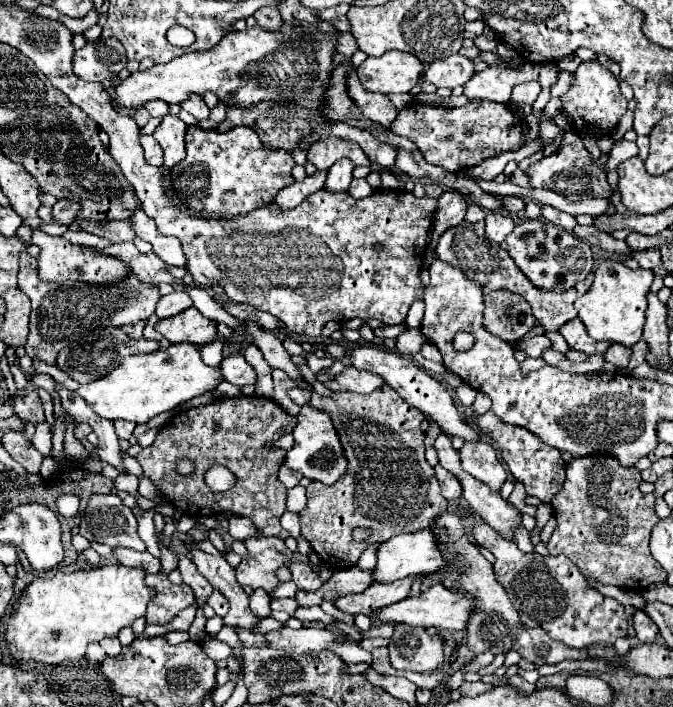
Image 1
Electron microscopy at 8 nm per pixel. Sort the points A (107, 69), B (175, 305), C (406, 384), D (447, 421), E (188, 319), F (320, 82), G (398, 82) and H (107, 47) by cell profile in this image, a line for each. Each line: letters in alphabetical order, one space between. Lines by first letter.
A H
B
C D
E
F
G

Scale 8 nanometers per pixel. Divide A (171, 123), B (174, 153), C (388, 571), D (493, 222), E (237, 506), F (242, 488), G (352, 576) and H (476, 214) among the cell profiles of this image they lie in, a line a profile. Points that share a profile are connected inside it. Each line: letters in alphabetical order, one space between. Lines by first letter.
A B
C
D
E F
G
H

